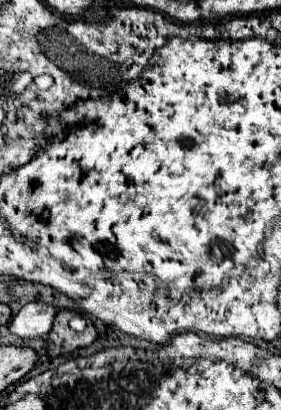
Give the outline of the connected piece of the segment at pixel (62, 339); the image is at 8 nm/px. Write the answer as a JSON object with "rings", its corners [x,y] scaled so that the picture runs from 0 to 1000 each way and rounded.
{"rings":[[[206,756],[199,776],[192,776],[192,795],[164,820],[164,859],[171,868],[199,873],[214,863],[242,863],[270,849],[306,849],[342,829],[342,800],[327,785],[306,785],[306,805],[299,810],[263,810],[242,785],[263,771],[263,756]]]}

